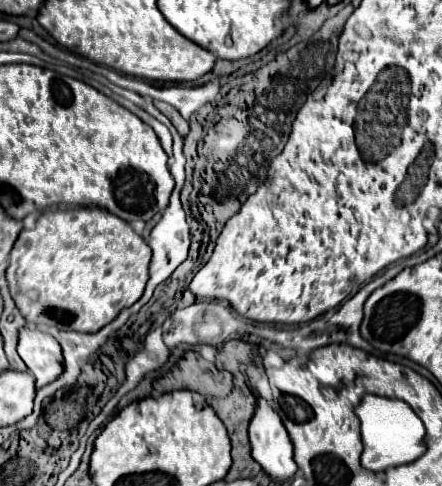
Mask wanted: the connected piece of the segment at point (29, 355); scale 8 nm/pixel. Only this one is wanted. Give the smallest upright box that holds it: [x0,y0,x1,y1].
[16,327,62,389]

